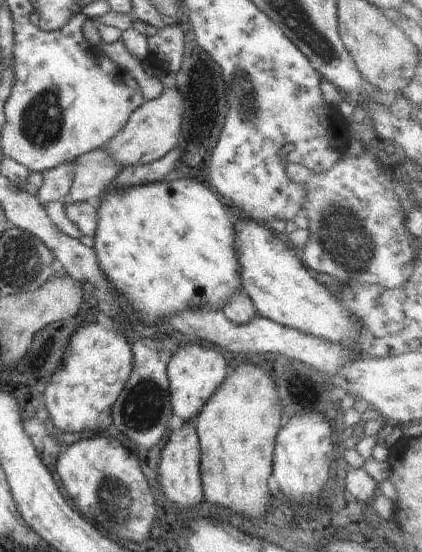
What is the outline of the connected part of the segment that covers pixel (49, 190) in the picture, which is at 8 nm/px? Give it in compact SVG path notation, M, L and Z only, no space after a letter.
M65 162L42 174L43 185L35 194L41 201L41 205L45 206L47 203L57 203L57 201L65 202L65 197L70 192L71 183L73 183L74 164Z

